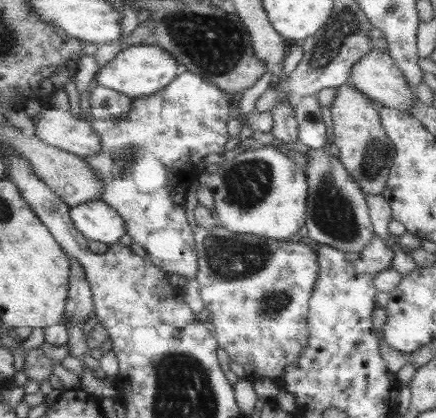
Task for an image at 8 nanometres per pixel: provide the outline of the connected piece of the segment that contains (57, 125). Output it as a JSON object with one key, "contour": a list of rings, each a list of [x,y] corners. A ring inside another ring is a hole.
{"contour":[[[42,109],[34,120],[34,134],[50,145],[80,157],[92,157],[104,149],[102,136],[92,125],[68,111]]]}

